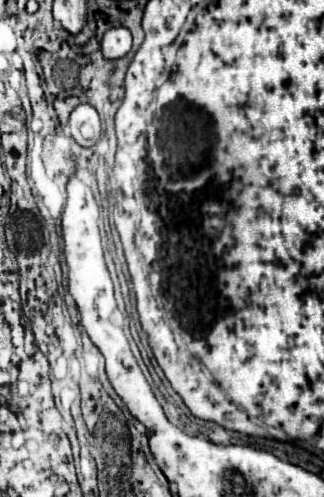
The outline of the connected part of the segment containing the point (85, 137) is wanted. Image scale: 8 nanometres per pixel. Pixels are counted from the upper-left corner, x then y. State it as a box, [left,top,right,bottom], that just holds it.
[69,105,101,147]

